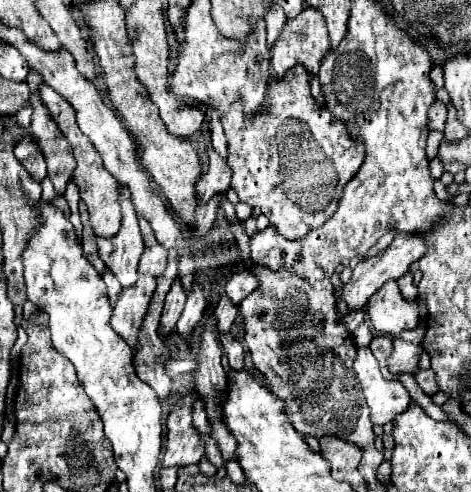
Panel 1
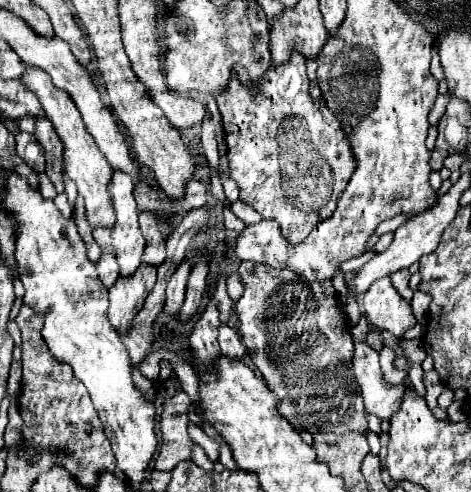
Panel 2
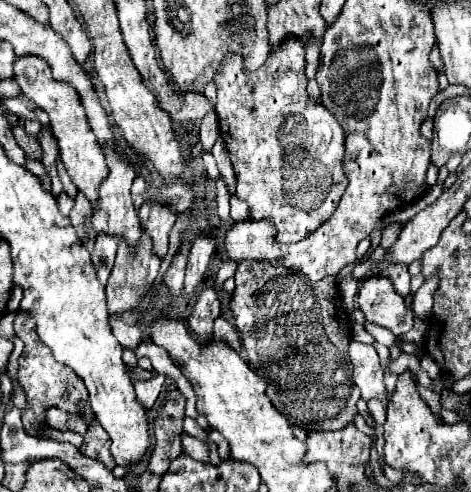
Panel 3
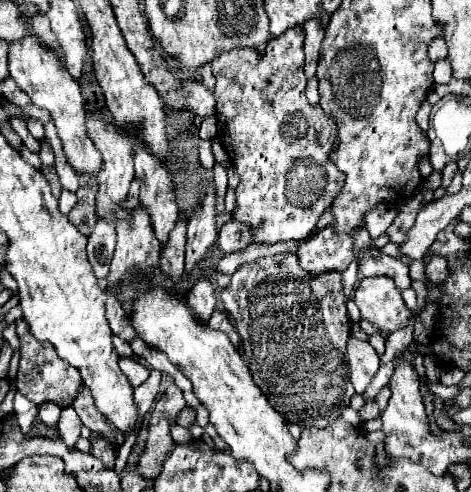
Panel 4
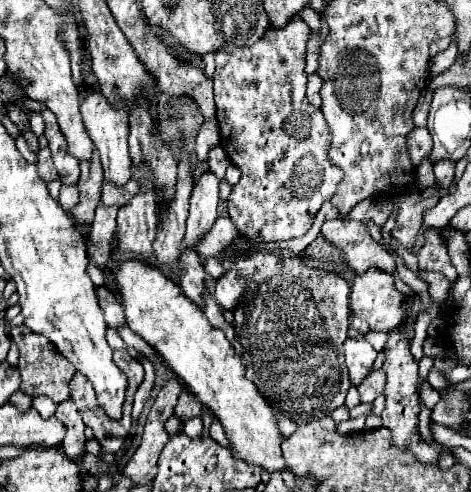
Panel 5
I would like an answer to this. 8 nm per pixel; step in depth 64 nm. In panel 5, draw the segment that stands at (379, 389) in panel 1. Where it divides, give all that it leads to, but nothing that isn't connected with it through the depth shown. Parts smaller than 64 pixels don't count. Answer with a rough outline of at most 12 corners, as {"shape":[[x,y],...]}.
{"shape":[[366,340],[344,342],[352,384],[372,372],[378,352]]}

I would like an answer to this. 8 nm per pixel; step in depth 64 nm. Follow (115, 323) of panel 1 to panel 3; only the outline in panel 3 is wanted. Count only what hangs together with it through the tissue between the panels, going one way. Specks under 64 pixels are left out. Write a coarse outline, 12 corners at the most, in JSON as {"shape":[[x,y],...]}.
{"shape":[[142,232],[136,252],[118,242],[106,284],[108,314],[132,312],[160,262]]}

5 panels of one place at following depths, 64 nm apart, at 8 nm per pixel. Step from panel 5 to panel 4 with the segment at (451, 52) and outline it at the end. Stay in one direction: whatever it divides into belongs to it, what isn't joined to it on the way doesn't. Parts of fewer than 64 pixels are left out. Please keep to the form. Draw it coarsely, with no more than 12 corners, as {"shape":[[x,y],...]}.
{"shape":[[448,58],[436,62],[434,80],[440,84],[450,82]]}

